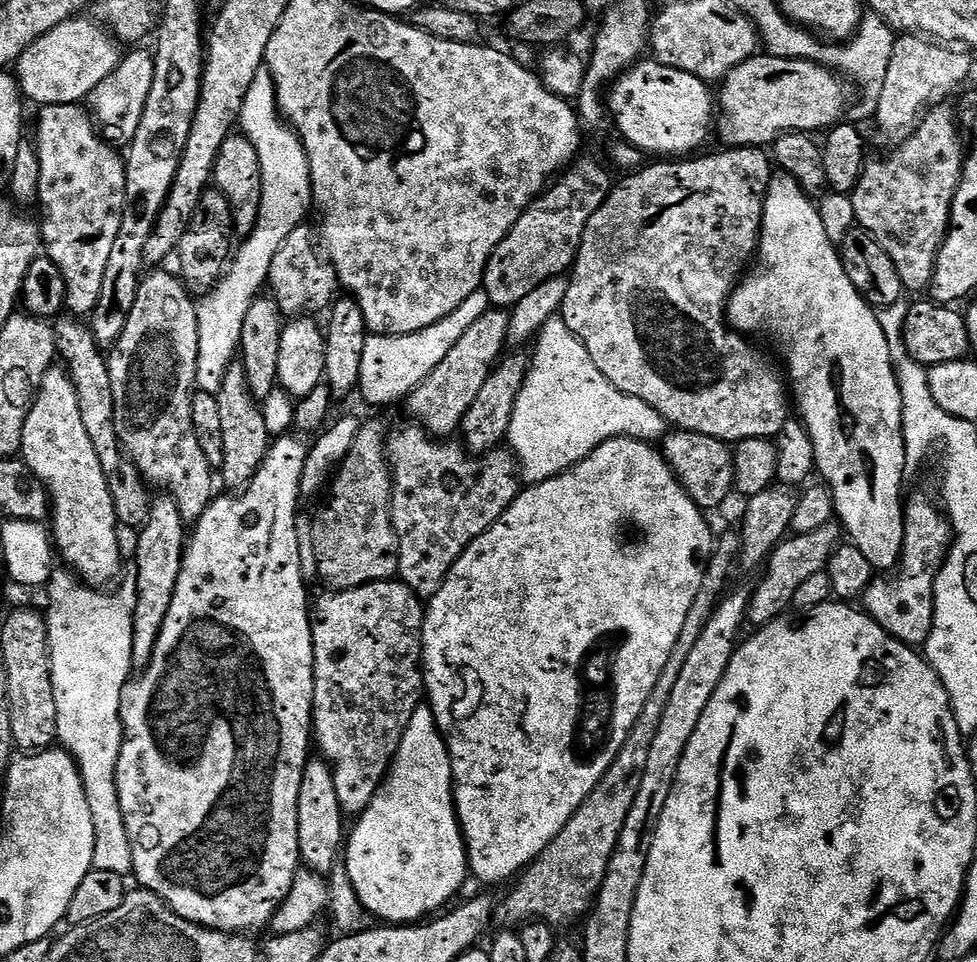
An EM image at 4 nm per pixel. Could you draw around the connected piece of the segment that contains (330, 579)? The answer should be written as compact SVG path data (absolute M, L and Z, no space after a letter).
M378 421L361 423L354 446L330 481L327 496L324 509L313 519L319 579L336 590L393 579L400 567L392 525L392 470L386 455L386 431Z

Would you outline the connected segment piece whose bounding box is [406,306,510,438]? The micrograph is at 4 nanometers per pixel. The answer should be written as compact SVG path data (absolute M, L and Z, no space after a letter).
M492 306L482 314L478 322L466 330L466 334L455 342L454 348L437 368L414 389L406 399L411 419L437 438L451 437L451 432L464 423L466 410L470 410L478 390L486 383L492 369L500 363L508 348L510 315L505 309Z

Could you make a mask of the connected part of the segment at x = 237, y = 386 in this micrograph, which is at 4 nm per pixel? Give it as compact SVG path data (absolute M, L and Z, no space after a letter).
M234 362L226 370L226 378L222 378L222 390L216 393L216 397L222 417L222 475L225 482L232 487L229 489L240 490L251 482L268 453L270 437L266 430L266 421L262 418L260 404L250 390L250 382L246 382L246 370L239 362Z

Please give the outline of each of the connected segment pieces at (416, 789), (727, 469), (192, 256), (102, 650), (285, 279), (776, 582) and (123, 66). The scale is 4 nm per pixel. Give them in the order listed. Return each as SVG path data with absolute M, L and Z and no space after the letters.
M421 706L418 710L414 710L414 718L410 718L410 726L406 726L406 734L402 734L402 742L398 746L391 766L388 767L387 776L385 776L384 781L380 784L380 789L374 794L370 806L366 806L366 810L360 813L358 819L353 824L356 825L353 828L351 825L350 831L346 836L346 851L342 856L342 867L350 874L350 882L358 894L362 906L377 921L383 922L388 926L414 924L439 913L441 909L451 905L459 897L462 882L468 879L470 875L468 849L464 847L464 834L460 830L460 819L456 816L456 798L452 787L452 763L448 753L448 741L445 740L440 732L440 727L434 718L431 707Z
M672 430L662 441L665 462L671 466L676 479L688 491L691 500L702 510L720 508L727 502L728 495L733 495L736 475L732 454L733 449L725 441L697 432Z
M209 190L202 194L194 214L190 218L190 226L186 226L186 234L182 234L178 257L180 256L179 275L193 289L211 290L224 278L234 256L234 229L230 202L218 190Z
M53 571L46 585L48 600L52 605L46 611L48 622L48 657L52 667L52 686L56 703L56 739L64 751L72 755L80 770L86 790L86 802L90 802L90 815L94 818L94 858L92 867L110 870L110 874L127 877L132 870L130 838L126 834L126 822L118 802L116 767L122 750L124 727L120 721L120 699L124 685L133 675L132 647L134 646L134 606L136 590L131 583L124 584L117 592L89 588L71 571Z
M307 223L290 230L286 242L278 246L274 262L270 262L267 287L272 288L271 299L276 301L280 311L288 318L299 318L305 314L316 314L319 308L327 309L337 299L338 281L332 265L318 247L318 236L308 229Z
M836 522L822 526L822 530L814 530L810 534L801 536L792 534L781 540L766 561L760 585L756 589L754 587L751 589L747 623L752 626L763 626L785 615L792 608L792 599L802 586L802 582L806 582L806 578L811 578L813 574L825 571L828 560L841 543L842 528Z
M132 50L132 52L123 57L113 72L107 78L102 78L102 82L98 82L98 86L94 86L94 90L88 95L86 101L87 107L90 109L90 115L98 125L99 131L105 140L117 150L127 149L131 144L134 134L138 134L138 122L142 122L142 110L146 110L146 98L150 98L150 86L154 86L154 56L151 51L136 52L140 50Z

